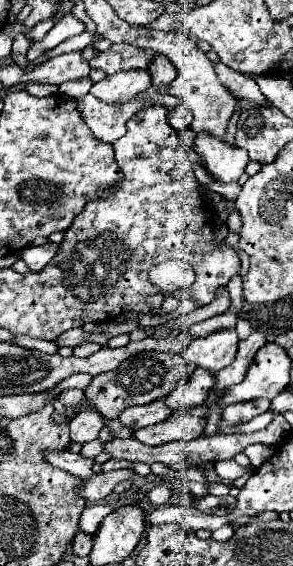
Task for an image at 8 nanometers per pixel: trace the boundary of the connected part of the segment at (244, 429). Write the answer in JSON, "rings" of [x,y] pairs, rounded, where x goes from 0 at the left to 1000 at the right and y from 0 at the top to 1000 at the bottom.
{"rings":[[[915,724],[911,728],[887,731],[843,747],[816,749],[809,756],[816,756],[816,765],[863,765],[908,756],[939,739],[939,735],[942,731],[932,726]]]}

